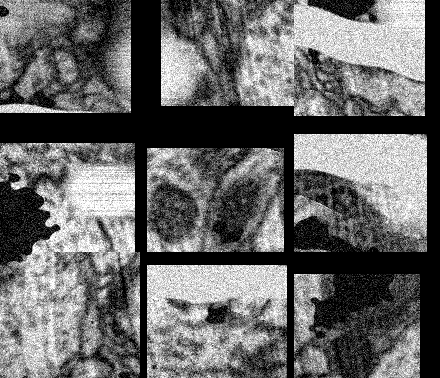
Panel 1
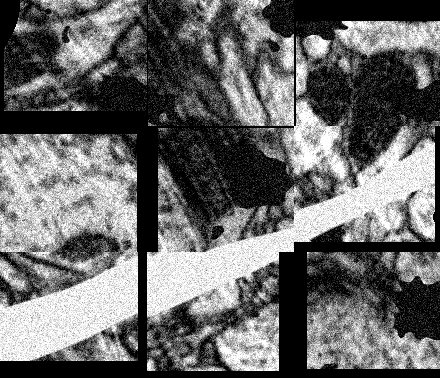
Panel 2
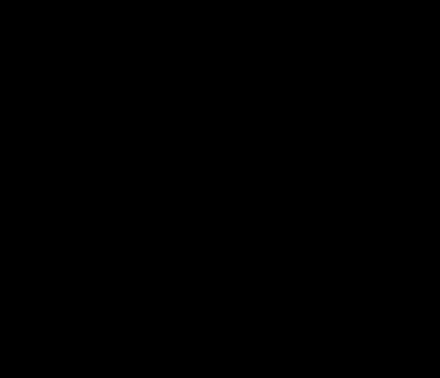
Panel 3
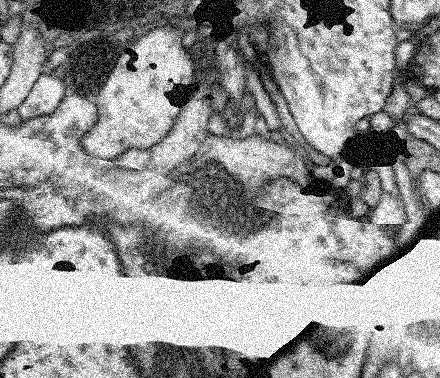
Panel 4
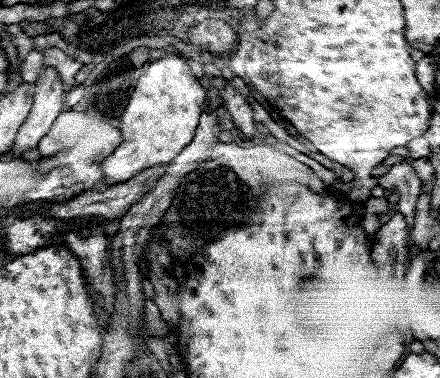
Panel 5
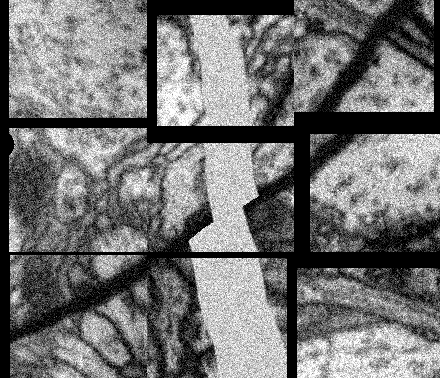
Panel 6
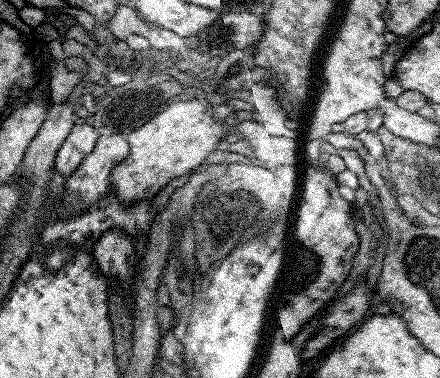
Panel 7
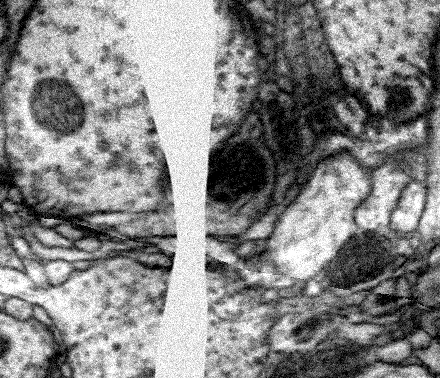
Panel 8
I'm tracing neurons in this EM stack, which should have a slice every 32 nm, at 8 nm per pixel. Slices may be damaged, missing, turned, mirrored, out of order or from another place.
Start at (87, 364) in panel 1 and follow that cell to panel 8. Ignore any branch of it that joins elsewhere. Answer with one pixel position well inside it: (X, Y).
(57, 270)

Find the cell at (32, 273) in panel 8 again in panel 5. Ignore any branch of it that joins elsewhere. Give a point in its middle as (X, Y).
(436, 135)

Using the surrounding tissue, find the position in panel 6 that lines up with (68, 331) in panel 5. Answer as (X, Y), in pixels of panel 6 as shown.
(378, 351)

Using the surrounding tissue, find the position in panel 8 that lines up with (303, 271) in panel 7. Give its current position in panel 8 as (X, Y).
(45, 102)

